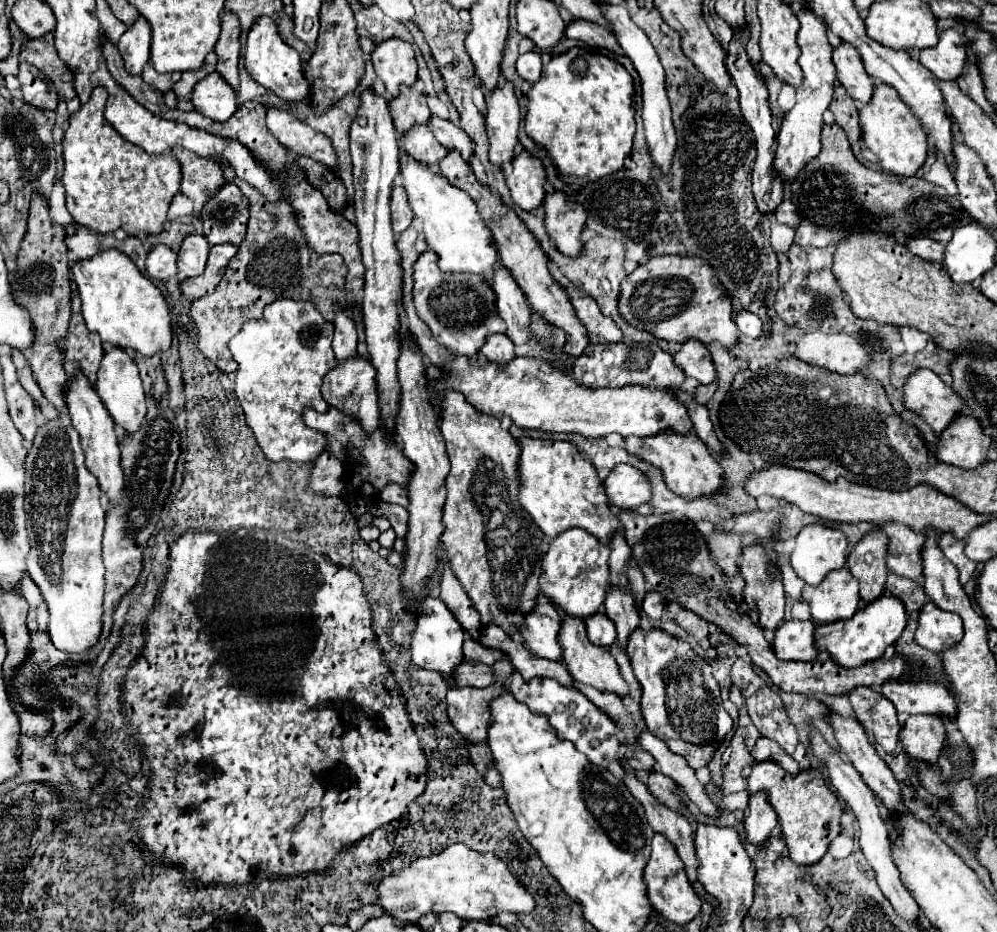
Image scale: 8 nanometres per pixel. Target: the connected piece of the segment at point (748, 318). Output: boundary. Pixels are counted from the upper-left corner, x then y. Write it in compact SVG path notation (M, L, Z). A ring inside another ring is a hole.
M740 311L736 323L738 323L739 339L747 345L762 335L762 321L754 313Z

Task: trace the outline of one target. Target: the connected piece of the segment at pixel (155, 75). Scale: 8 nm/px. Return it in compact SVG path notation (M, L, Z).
M148 63L148 65L144 67L144 71L142 71L142 79L144 79L144 83L148 83L150 87L154 87L154 89L166 93L166 91L170 91L172 85L180 79L180 73L166 73L166 75L162 75L162 73L158 73L158 71Z

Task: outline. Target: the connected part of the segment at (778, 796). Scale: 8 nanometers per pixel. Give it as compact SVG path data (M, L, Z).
M762 761L752 767L752 773L748 775L746 781L750 795L758 791L768 793L768 803L772 803L774 811L778 813L782 835L792 861L796 861L798 865L818 863L828 851L830 841L840 833L840 815L842 815L842 805L834 795L834 791L826 787L822 775L816 771L800 771L800 775L790 777L776 763Z

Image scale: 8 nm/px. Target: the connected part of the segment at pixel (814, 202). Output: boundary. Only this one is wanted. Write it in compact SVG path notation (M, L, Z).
M824 125L820 155L802 169L802 175L790 185L790 191L790 201L798 207L798 215L802 215L794 237L798 245L830 247L850 235L866 231L890 235L898 231L904 239L924 235L948 243L956 227L972 221L958 197L948 195L944 187L918 177L902 179L884 171L872 171L858 163L844 129L838 125Z

